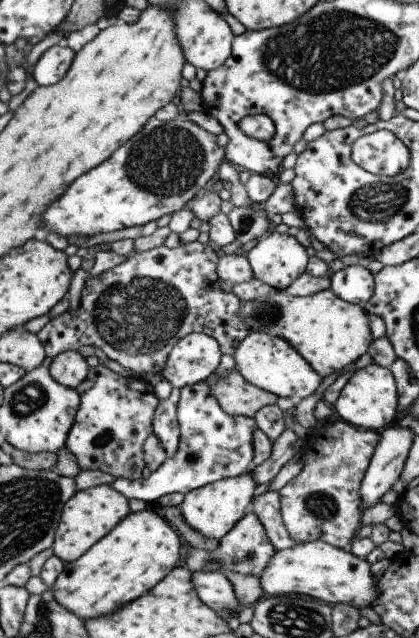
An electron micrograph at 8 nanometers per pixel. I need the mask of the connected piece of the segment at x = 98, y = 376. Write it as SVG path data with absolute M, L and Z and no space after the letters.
M98 365L90 369L88 376L77 386L77 389L80 393L80 396L82 397L81 405L79 408L79 414L75 420L75 424L71 428L71 432L68 435L67 447L76 455L76 458L78 459L82 470L90 469L93 471L102 471L105 473L113 474L115 477L120 479L142 479L142 472L144 472L144 468L147 467L147 464L145 463L144 445L147 442L148 437L154 432L153 422L157 408L160 404L160 401L158 401L158 398L156 398L156 394L154 394L154 387L152 384L147 383L140 377L122 376L122 374L113 372L106 366Z

